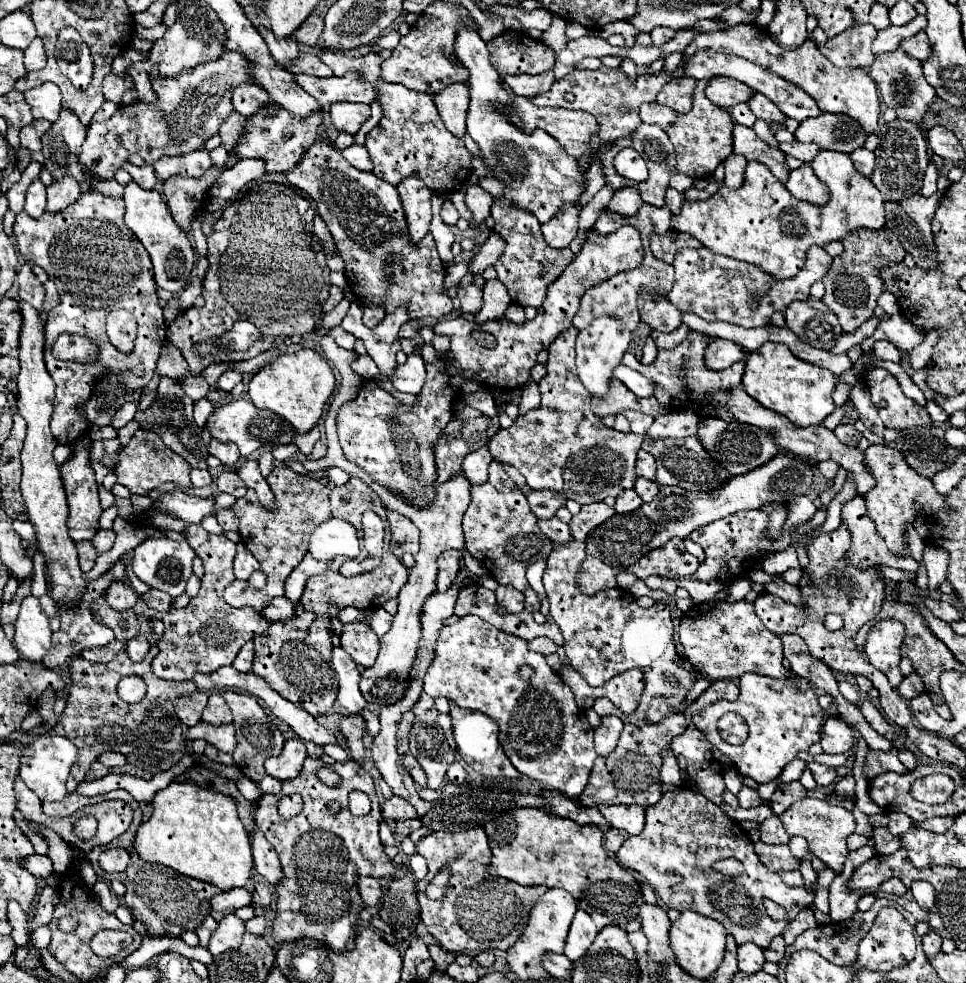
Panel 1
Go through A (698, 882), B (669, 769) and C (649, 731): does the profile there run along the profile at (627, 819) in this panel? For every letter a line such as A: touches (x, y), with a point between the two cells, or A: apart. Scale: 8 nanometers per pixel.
A: touches (644, 824)
B: apart
C: touches (612, 804)

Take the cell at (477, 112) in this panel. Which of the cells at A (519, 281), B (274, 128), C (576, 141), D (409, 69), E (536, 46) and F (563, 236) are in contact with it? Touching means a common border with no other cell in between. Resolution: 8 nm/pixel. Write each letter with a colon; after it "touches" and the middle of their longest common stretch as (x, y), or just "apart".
A: touches (521, 207)
B: apart
C: touches (539, 128)
D: touches (455, 51)
E: touches (491, 62)
F: touches (559, 211)

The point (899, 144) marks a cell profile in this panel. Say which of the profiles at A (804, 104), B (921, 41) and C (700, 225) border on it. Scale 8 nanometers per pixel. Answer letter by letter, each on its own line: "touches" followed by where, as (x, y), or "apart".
A: apart
B: apart
C: touches (877, 189)

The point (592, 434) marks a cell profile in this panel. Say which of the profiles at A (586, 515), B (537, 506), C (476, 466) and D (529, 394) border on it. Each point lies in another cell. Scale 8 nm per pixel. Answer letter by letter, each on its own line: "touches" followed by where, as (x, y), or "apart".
A: touches (592, 502)
B: touches (552, 491)
C: touches (489, 452)
D: touches (539, 403)

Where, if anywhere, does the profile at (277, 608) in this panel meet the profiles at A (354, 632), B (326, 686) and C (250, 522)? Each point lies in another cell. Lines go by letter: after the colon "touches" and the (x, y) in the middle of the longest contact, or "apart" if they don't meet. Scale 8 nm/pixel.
A: apart
B: touches (288, 618)
C: touches (271, 601)

